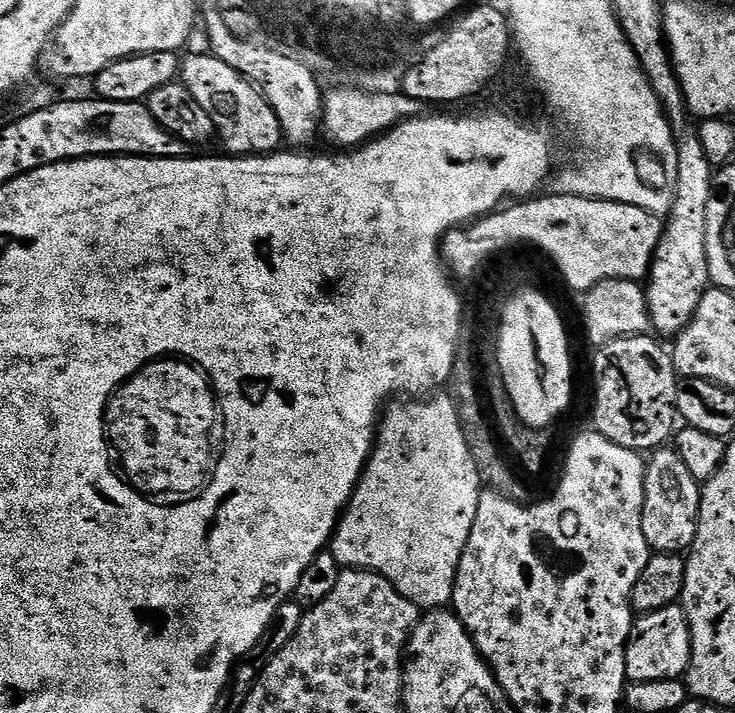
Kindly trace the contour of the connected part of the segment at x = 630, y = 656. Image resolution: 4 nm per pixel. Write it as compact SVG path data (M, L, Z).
M669 606L653 612L645 612L632 625L632 635L628 638L626 650L626 674L632 682L658 682L659 680L678 680L687 673L692 660L692 631L688 628L688 617L683 607Z

